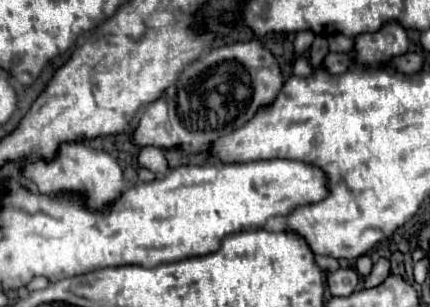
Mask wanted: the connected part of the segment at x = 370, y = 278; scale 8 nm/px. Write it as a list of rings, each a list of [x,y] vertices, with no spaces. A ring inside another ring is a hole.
[[[380,258],[376,264],[374,264],[374,268],[372,268],[372,272],[364,278],[364,288],[374,288],[374,286],[378,286],[380,282],[384,282],[384,278],[390,274],[390,262],[386,260],[386,258]]]

